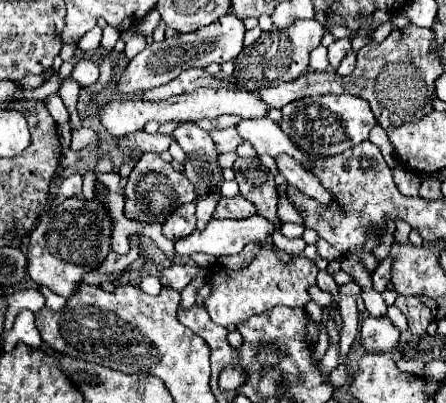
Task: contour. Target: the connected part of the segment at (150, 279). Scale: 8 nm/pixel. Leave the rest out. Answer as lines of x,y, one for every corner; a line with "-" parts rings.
146,276
140,283
141,290
150,295
150,296
157,296
161,289
162,285
160,283
160,279
156,276

